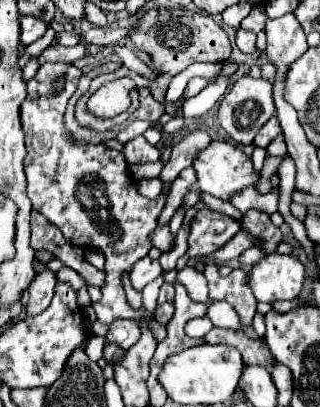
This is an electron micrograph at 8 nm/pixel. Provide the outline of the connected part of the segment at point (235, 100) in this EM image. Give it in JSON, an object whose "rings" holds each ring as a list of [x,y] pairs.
{"rings":[[[242,76],[232,84],[230,92],[220,102],[218,122],[230,134],[230,138],[234,142],[248,146],[248,144],[252,144],[256,132],[274,116],[274,112],[276,112],[276,108],[274,108],[274,100],[272,100],[272,84],[264,78],[256,80],[252,76]]]}

